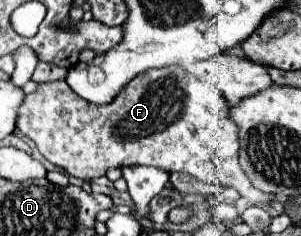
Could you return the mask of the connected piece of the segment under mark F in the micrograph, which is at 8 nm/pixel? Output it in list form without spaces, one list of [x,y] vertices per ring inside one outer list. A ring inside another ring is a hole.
[[[178,66],[150,68],[144,74],[138,74],[126,86],[126,92],[120,92],[112,102],[100,106],[86,102],[84,98],[76,98],[64,80],[40,84],[36,92],[26,94],[16,128],[36,144],[48,162],[68,170],[68,174],[82,180],[106,176],[110,168],[152,166],[164,172],[186,172],[204,184],[230,186],[238,190],[238,194],[250,204],[282,202],[276,194],[256,190],[242,172],[238,164],[238,130],[236,124],[228,118],[228,104],[224,102],[224,96],[216,90],[216,86],[200,84]]]

